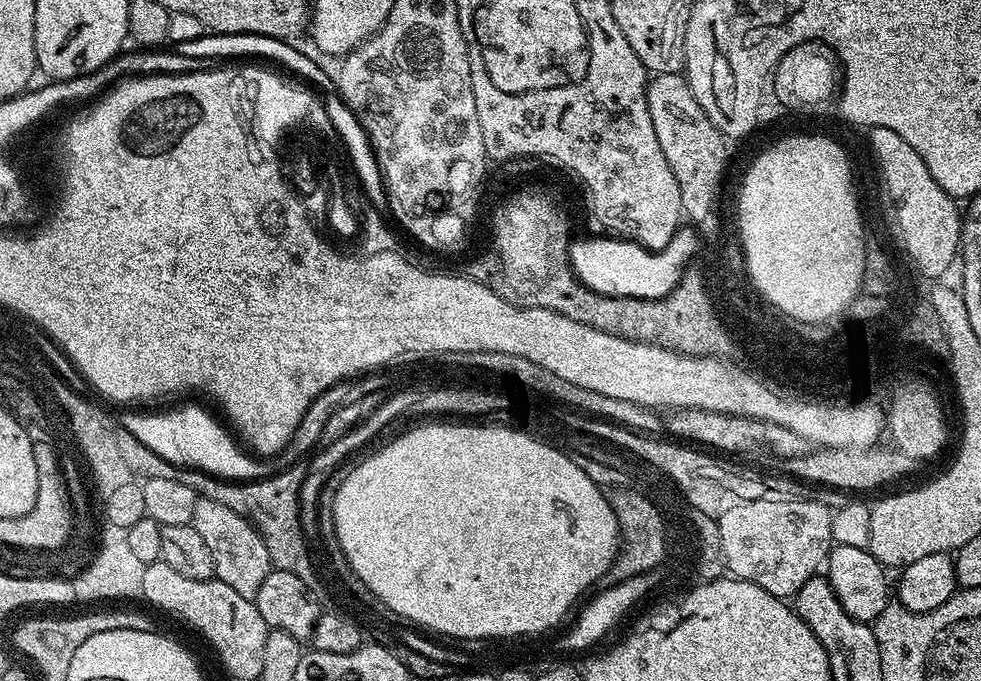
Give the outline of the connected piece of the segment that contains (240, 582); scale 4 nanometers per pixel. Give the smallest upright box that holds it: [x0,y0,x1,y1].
[191,498,273,601]

